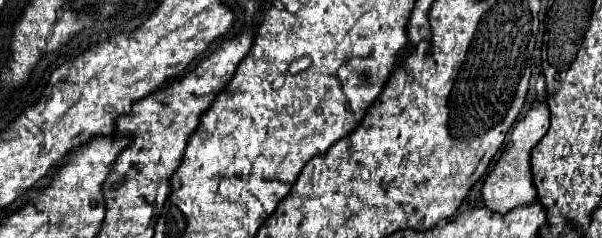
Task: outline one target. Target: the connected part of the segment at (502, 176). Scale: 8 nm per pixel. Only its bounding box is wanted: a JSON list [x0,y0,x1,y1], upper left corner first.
[482,101,550,213]

